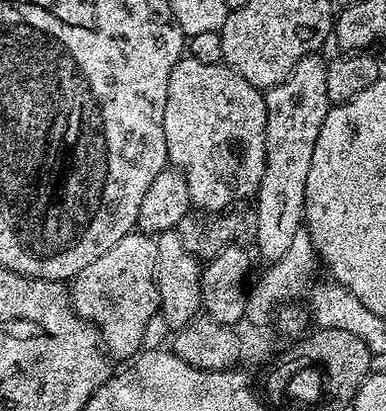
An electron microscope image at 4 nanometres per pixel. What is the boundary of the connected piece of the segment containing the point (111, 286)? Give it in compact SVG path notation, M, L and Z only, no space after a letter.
M141 231L124 235L120 243L115 243L100 259L88 263L80 275L73 277L68 288L75 311L102 334L107 354L114 359L133 358L142 349L148 319L159 313L155 238Z

